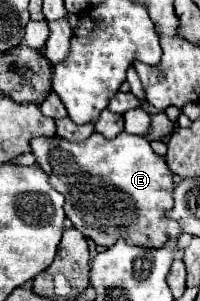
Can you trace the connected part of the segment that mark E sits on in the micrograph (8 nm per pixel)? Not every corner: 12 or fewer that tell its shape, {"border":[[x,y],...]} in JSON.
{"border":[[144,136],[34,138],[86,238],[160,248],[174,182]]}

